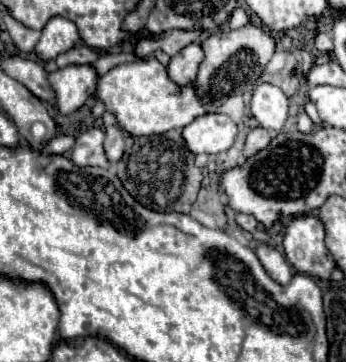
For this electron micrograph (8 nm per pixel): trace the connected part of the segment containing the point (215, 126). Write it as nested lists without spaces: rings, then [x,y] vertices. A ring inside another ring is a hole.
[[[205,114],[183,128],[183,138],[193,154],[217,154],[229,150],[237,136],[237,124],[227,114]]]

